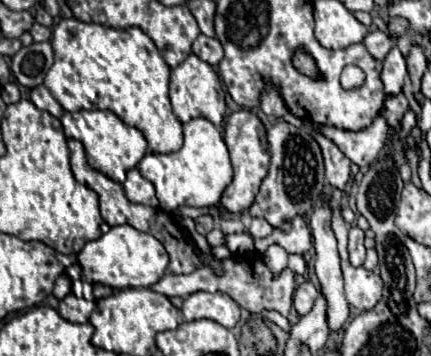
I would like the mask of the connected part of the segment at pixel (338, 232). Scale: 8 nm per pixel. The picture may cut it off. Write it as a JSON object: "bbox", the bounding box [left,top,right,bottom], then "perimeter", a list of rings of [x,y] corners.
{"bbox":[333,206,381,310],"perimeter":[[[339,206],[333,208],[333,232],[339,242],[339,256],[341,256],[341,270],[345,278],[345,298],[351,306],[357,310],[371,310],[379,298],[381,298],[381,276],[377,272],[369,272],[363,266],[355,268],[349,262],[349,252],[347,252],[347,232],[351,226],[347,226],[341,218]]]}

